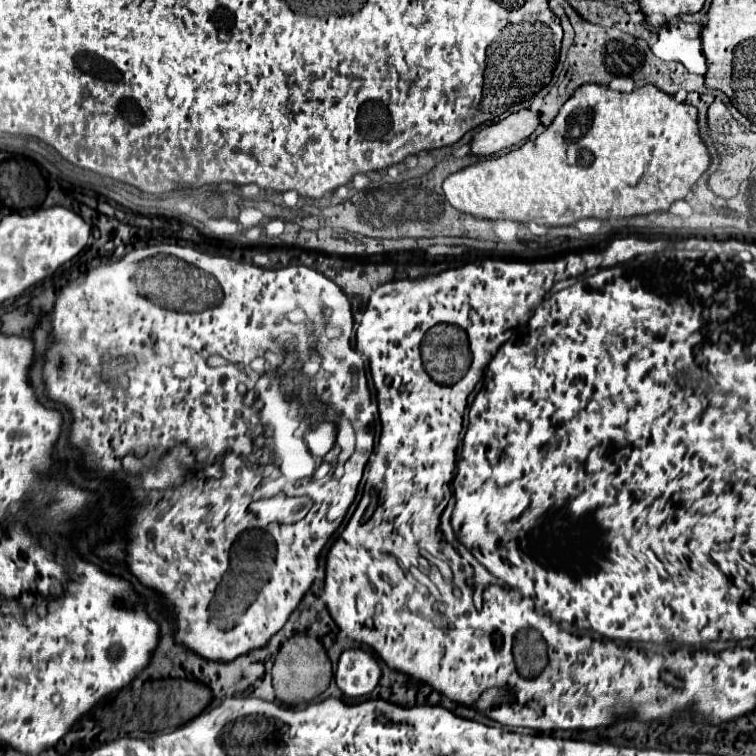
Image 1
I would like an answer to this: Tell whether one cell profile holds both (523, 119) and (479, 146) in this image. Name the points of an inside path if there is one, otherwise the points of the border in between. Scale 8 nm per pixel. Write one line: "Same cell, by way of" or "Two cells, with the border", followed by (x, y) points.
Same cell, by way of (500, 132)

